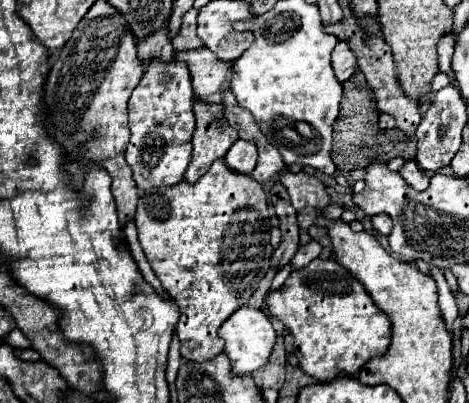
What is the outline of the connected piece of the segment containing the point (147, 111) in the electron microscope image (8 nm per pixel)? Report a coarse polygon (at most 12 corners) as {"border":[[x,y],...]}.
{"border":[[152,62],[128,102],[140,192],[184,180],[192,80]]}

